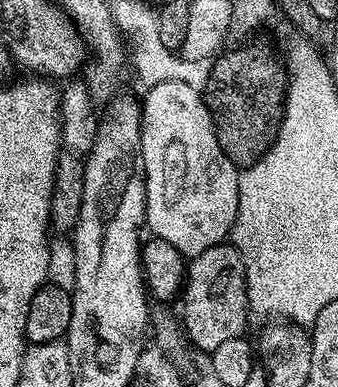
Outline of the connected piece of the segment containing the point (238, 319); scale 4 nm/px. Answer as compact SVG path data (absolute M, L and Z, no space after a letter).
M233 242L217 243L189 260L186 282L180 292L182 315L180 323L184 335L205 353L213 353L224 341L243 338L248 304L246 302L246 274L244 261Z

